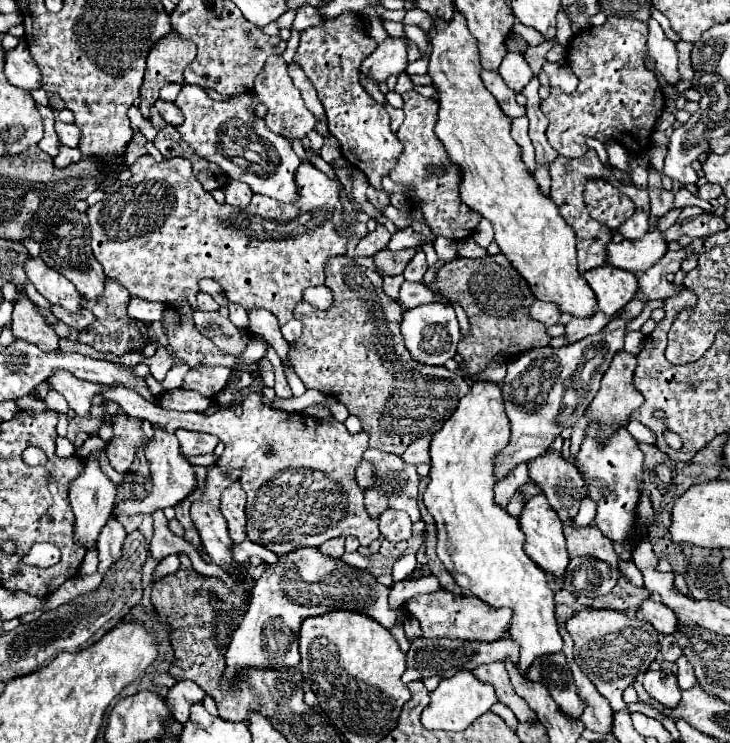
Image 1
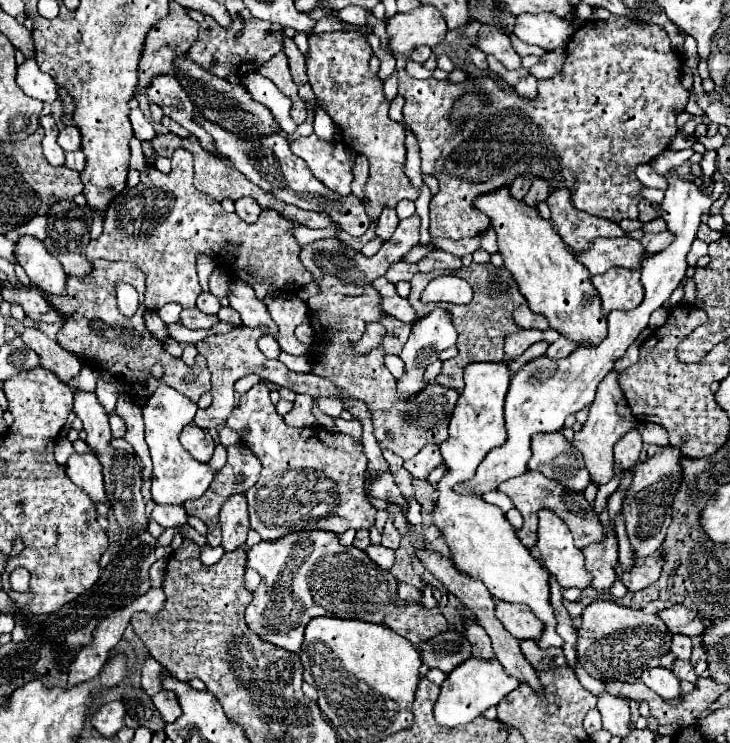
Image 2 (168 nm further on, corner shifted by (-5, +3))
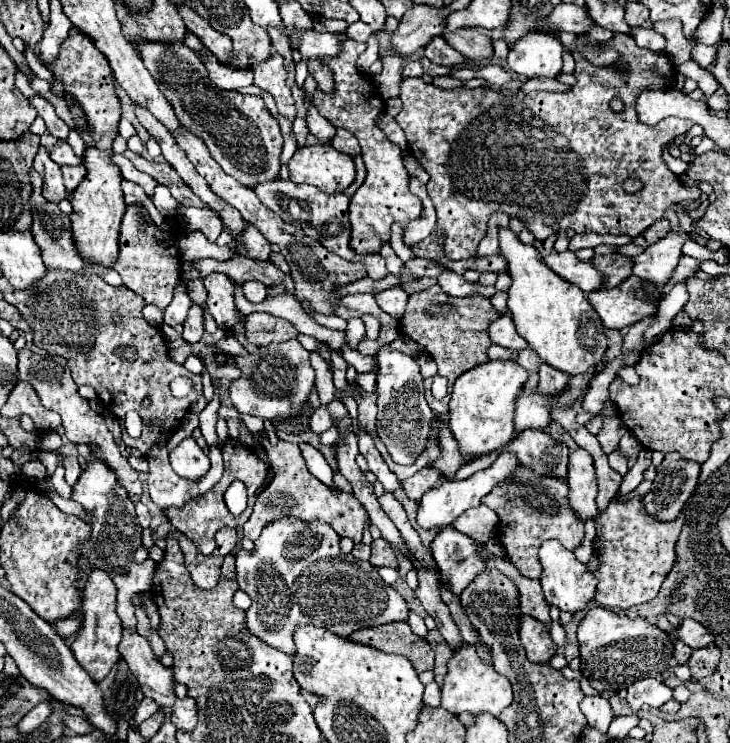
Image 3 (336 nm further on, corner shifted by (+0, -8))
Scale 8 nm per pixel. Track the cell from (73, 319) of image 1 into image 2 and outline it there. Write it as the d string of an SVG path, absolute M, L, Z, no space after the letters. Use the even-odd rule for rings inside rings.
M4 288L2 298L6 302L18 302L24 308L24 312L34 320L40 320L46 324L64 320L60 310L52 308L52 304L46 302L44 294L38 288L28 288L28 290L26 288Z

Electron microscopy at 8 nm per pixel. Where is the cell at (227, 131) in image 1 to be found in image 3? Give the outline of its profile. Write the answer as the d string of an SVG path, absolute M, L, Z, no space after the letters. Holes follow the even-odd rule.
M273 179L267 185L255 187L255 193L283 221L299 225L307 237L323 243L323 247L327 247L331 253L335 253L343 259L355 257L353 249L349 247L349 237L351 237L351 227L349 227L349 219L347 219L349 197L345 193L325 193L319 187L297 185L289 179L287 181Z

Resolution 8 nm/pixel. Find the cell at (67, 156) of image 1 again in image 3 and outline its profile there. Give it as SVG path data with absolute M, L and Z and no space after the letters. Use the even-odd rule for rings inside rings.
M77 165L77 167L61 167L63 171L63 179L65 179L65 187L67 191L75 191L77 185L83 181L83 177L87 175L87 169L83 165Z

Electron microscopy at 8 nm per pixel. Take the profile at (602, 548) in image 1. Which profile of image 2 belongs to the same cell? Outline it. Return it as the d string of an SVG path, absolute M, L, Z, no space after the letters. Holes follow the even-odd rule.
M526 470L522 476L516 476L516 478L510 478L506 480L504 484L500 484L498 488L500 492L508 494L514 502L514 506L522 512L524 516L524 526L518 530L518 536L522 540L524 546L533 548L537 544L537 524L538 524L538 510L540 508L550 508L554 510L572 530L574 534L574 544L576 548L586 548L588 544L596 544L600 540L604 540L604 526L600 524L598 516L592 512L592 506L586 502L584 494L574 494L566 488L562 488L558 482L542 476L540 472L532 472L532 470Z

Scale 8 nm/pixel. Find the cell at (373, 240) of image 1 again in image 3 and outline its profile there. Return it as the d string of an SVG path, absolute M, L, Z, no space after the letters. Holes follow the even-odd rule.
M379 253L365 255L363 263L367 263L367 277L371 277L371 279L383 279L389 275L389 271L385 267L385 259Z

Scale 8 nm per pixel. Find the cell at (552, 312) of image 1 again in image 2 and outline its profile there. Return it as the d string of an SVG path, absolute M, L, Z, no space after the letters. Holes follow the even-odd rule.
M520 306L514 310L514 322L522 328L538 328L538 330L548 328L548 320L544 320L544 316L540 314L534 314L528 306Z

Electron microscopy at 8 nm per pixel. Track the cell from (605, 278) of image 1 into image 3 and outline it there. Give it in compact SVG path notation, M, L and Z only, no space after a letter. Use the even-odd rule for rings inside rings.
M631 275L613 289L595 289L587 295L593 309L599 313L607 329L625 329L657 313L663 293L637 275Z

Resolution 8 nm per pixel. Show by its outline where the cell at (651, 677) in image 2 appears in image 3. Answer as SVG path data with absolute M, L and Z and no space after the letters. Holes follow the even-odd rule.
M653 677L641 679L627 689L627 703L631 705L633 711L647 707L661 707L669 699L671 699L671 689Z

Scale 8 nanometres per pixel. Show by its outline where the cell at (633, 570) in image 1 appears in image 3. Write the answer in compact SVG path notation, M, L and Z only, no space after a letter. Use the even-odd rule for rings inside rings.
M617 415L611 417L603 417L603 429L597 435L597 441L601 443L603 451L609 455L609 451L615 451L619 445L619 439L623 437L623 433L627 431L627 427L623 427L621 419Z

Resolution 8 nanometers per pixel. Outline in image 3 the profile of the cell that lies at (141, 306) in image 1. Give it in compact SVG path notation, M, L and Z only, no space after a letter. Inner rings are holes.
M181 281L179 287L175 287L175 295L173 295L173 301L169 303L169 307L165 309L165 317L163 317L163 323L167 325L177 325L177 323L183 323L187 319L187 313L189 313L189 307L191 307L191 299L187 295L187 289L185 289L185 283Z

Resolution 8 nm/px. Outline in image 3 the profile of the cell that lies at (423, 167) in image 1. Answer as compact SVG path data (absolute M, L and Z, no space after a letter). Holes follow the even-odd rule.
M617 33L609 43L603 43L605 49L613 49L619 51L623 55L623 59L629 63L627 71L617 71L613 67L593 67L589 61L585 61L579 53L575 53L575 77L577 77L577 83L573 85L573 91L569 93L549 93L549 91L531 91L531 93L525 93L525 91L509 91L509 89L483 89L483 87L477 87L477 89L467 89L467 87L461 87L461 89L439 89L435 85L427 85L423 79L403 79L401 81L401 101L403 101L403 109L401 113L395 117L395 121L399 123L399 127L403 129L405 137L407 137L407 143L409 143L409 149L413 153L413 157L421 163L421 167L431 175L431 181L427 183L427 191L429 191L429 197L433 199L433 205L437 209L437 225L439 229L445 233L445 257L451 259L451 261L461 261L461 259L471 259L477 255L477 247L479 247L479 241L485 237L487 233L487 221L493 213L501 211L501 213L507 213L509 217L515 217L519 219L533 235L535 239L545 239L549 235L557 235L559 231L567 231L567 229L573 229L575 233L611 233L611 235L629 235L629 237L637 237L641 235L647 227L651 227L655 221L659 221L665 211L671 207L671 203L679 203L683 205L685 201L697 201L701 191L699 189L687 189L679 177L675 173L669 171L669 167L665 165L663 161L663 147L667 143L671 143L675 137L687 133L693 123L691 121L685 121L685 119L679 119L679 117L667 117L663 119L661 123L657 123L655 127L649 127L649 125L643 125L637 117L637 111L635 111L635 99L637 95L643 91L643 89L649 89L649 87L671 87L673 83L673 77L675 77L675 69L671 65L671 61L667 59L667 55L663 53L653 53L649 49L641 49L635 45L635 39L631 39L629 35L621 35ZM613 97L621 97L625 109L621 113L613 113L611 107L609 107L609 101ZM631 175L637 175L641 181L643 181L643 191L639 191L637 195L629 195L625 191L621 191L621 183L631 177Z

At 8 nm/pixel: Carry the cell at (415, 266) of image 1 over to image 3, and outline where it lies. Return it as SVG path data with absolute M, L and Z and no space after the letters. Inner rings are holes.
M445 271L437 277L437 283L441 289L451 297L467 297L467 295L483 295L491 299L495 295L495 287L483 287L481 283L467 283L463 275L457 275L453 271Z

